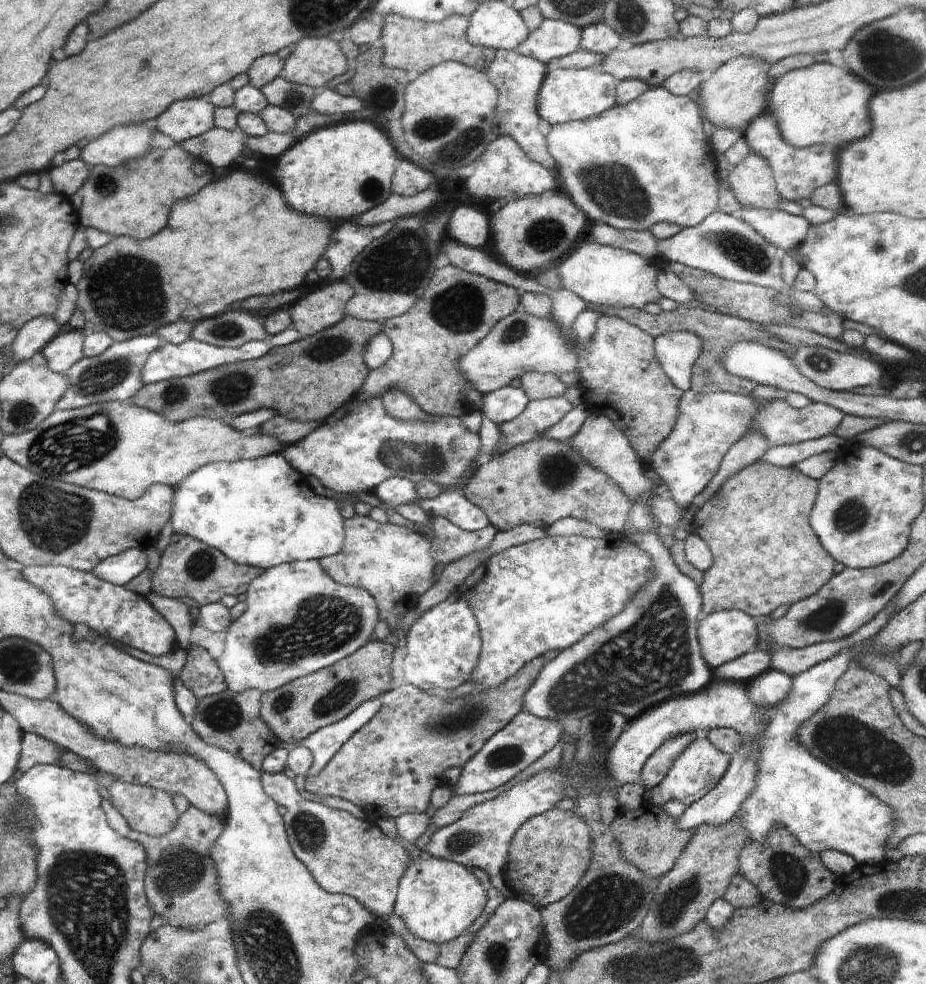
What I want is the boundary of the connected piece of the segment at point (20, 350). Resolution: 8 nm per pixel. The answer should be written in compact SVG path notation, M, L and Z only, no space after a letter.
M41 316L20 327L10 346L15 364L41 352L48 342L60 334L60 328L62 325L53 316Z

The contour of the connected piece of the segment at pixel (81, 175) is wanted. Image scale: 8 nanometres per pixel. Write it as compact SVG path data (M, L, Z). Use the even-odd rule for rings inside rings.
M78 158L51 168L48 177L52 180L55 191L72 196L80 187L84 186L89 171L89 166Z

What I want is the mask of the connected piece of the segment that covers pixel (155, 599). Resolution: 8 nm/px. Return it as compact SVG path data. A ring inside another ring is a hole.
M146 593L145 599L150 606L161 616L166 616L170 624L174 624L174 630L178 632L178 644L182 644L182 649L187 650L190 646L190 634L194 624L190 615L190 610L184 602L174 597L163 597L156 593Z

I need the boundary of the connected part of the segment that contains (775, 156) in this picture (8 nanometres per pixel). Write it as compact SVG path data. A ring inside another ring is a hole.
M768 112L753 118L742 130L742 136L752 153L769 162L781 198L794 201L798 198L809 198L818 187L836 181L836 158L832 154L834 150L828 150L822 144L793 147L783 139L777 118Z

